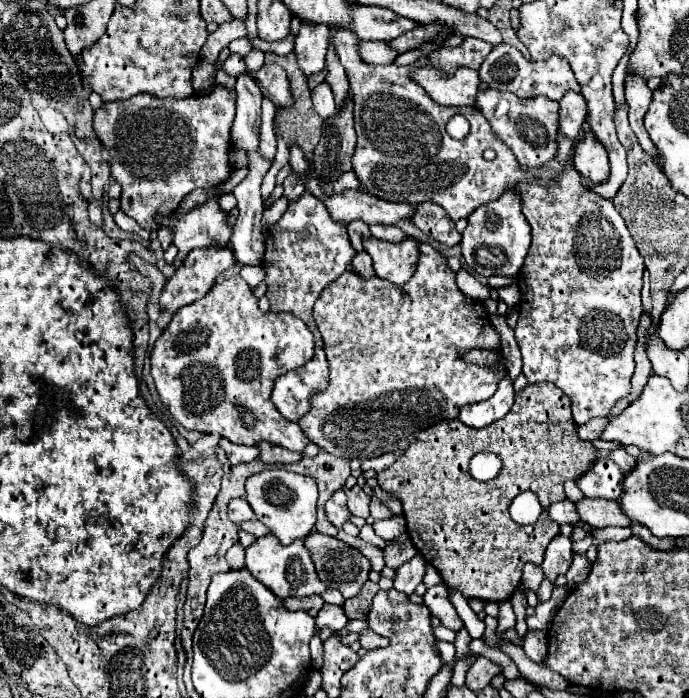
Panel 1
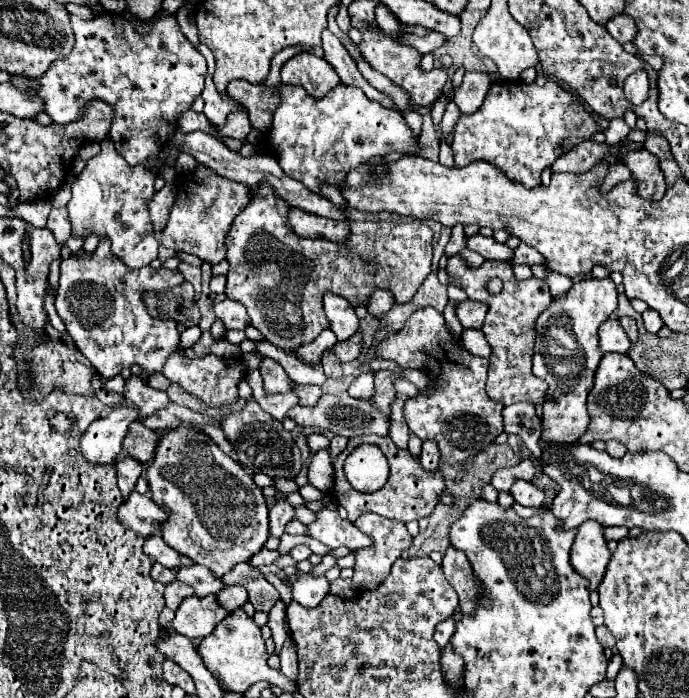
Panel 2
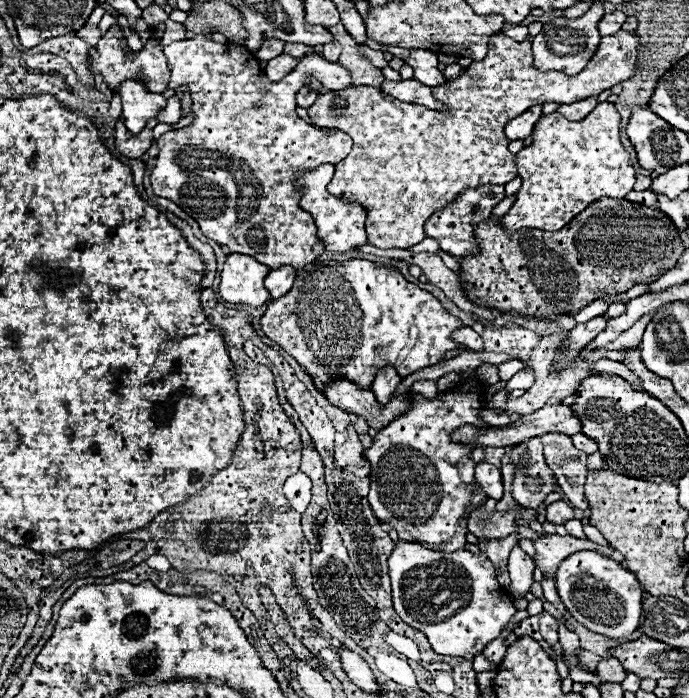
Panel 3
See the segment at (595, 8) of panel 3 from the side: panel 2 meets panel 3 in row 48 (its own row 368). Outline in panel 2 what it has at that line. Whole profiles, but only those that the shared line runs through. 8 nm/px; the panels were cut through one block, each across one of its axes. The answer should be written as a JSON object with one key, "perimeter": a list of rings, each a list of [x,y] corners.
{"perimeter":[[[586,278],[574,282],[566,294],[556,296],[552,304],[538,316],[532,372],[548,382],[542,440],[550,440],[552,444],[572,444],[578,442],[578,438],[584,434],[590,420],[586,410],[586,396],[594,384],[594,372],[602,358],[598,328],[616,310],[616,296],[618,292],[610,278]]]}

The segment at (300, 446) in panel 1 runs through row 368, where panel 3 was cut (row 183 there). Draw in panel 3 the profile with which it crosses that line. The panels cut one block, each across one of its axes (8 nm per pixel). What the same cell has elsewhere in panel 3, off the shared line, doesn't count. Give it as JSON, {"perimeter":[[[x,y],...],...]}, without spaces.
{"perimeter":[[[198,34],[190,40],[178,40],[164,46],[164,54],[170,62],[170,86],[188,86],[192,96],[194,120],[186,128],[172,130],[160,136],[156,166],[152,170],[154,194],[176,202],[198,224],[204,236],[230,248],[230,252],[246,254],[276,270],[280,266],[300,268],[314,262],[324,252],[324,242],[318,238],[318,228],[306,210],[300,208],[300,192],[294,184],[300,168],[316,168],[322,162],[336,164],[352,150],[352,138],[346,132],[324,136],[324,132],[296,114],[296,92],[304,86],[304,78],[310,74],[322,82],[328,90],[346,90],[352,84],[352,76],[340,64],[324,60],[320,54],[304,56],[298,66],[280,82],[270,82],[264,70],[258,66],[254,54],[240,44],[220,44],[206,34]]]}

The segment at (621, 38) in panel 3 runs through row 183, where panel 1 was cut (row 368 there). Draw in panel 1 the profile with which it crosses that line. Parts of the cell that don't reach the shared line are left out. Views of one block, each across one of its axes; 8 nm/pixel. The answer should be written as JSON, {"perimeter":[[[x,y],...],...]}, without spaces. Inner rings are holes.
{"perimeter":[[[420,244],[420,260],[418,260],[416,274],[402,286],[392,284],[388,280],[382,280],[378,276],[366,278],[366,276],[362,276],[358,272],[350,272],[350,270],[344,272],[340,278],[336,278],[330,286],[326,286],[322,290],[318,302],[314,304],[314,320],[316,320],[318,330],[322,334],[324,352],[326,352],[326,358],[328,358],[328,364],[330,364],[330,384],[328,384],[326,392],[312,398],[310,412],[304,414],[298,420],[298,424],[300,424],[302,432],[308,436],[310,442],[314,442],[318,448],[322,448],[322,450],[326,450],[326,452],[330,452],[334,456],[366,460],[366,458],[376,458],[376,456],[382,456],[382,454],[388,454],[388,452],[406,450],[408,444],[412,444],[412,440],[416,440],[416,436],[424,428],[430,428],[432,424],[438,424],[442,420],[454,420],[462,406],[472,404],[472,402],[482,402],[482,400],[488,400],[490,396],[494,396],[494,392],[498,388],[498,382],[504,376],[508,376],[506,360],[504,360],[504,356],[500,352],[500,336],[490,326],[490,314],[484,308],[484,302],[468,298],[466,294],[460,292],[460,288],[456,286],[456,272],[452,272],[446,266],[446,258],[438,250],[434,250],[430,244]],[[476,348],[480,348],[480,350],[496,350],[496,352],[500,352],[500,358],[496,362],[492,362],[490,366],[478,366],[478,364],[466,362],[464,354],[468,354],[468,350],[476,350]]]}

